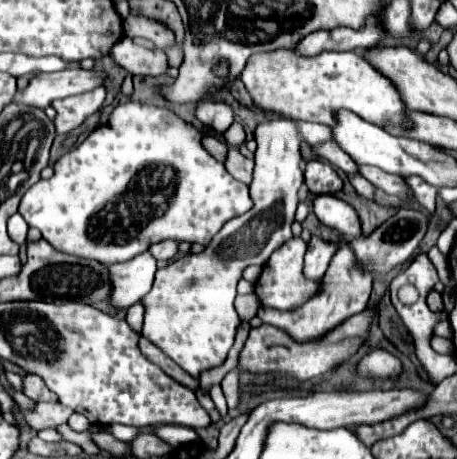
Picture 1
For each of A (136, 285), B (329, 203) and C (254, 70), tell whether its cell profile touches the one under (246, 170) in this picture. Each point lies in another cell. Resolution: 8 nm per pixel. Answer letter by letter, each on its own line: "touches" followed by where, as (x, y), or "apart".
A: apart
B: apart
C: apart

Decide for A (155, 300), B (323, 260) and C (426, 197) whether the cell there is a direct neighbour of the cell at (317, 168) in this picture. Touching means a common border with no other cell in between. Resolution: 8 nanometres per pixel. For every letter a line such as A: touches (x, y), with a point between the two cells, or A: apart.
A: touches (303, 176)
B: apart
C: apart

